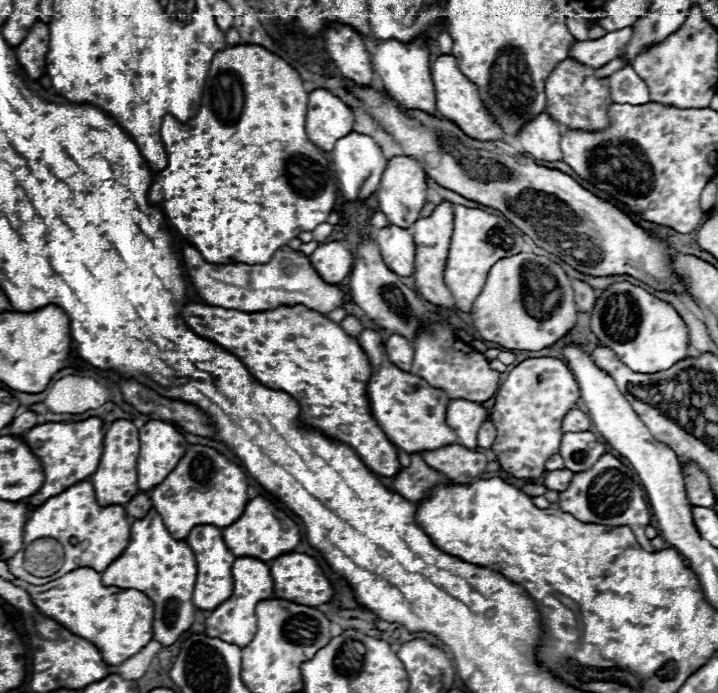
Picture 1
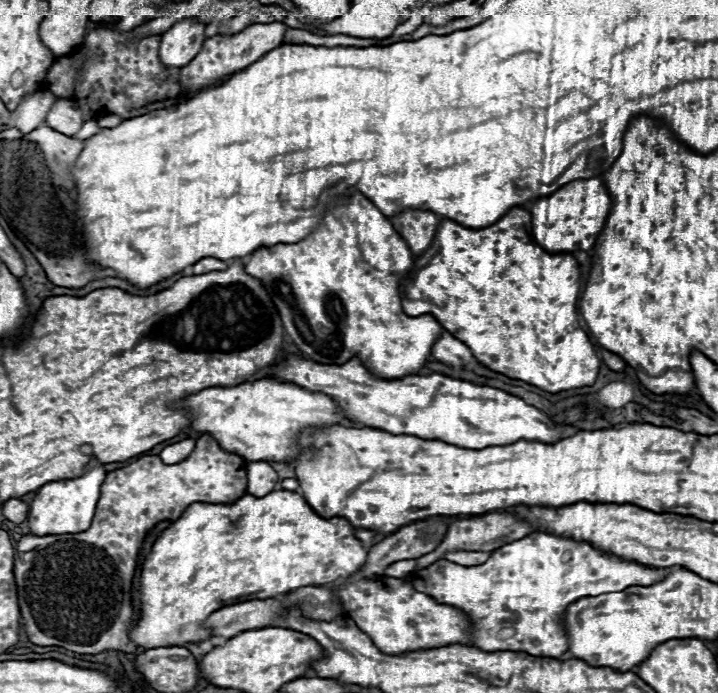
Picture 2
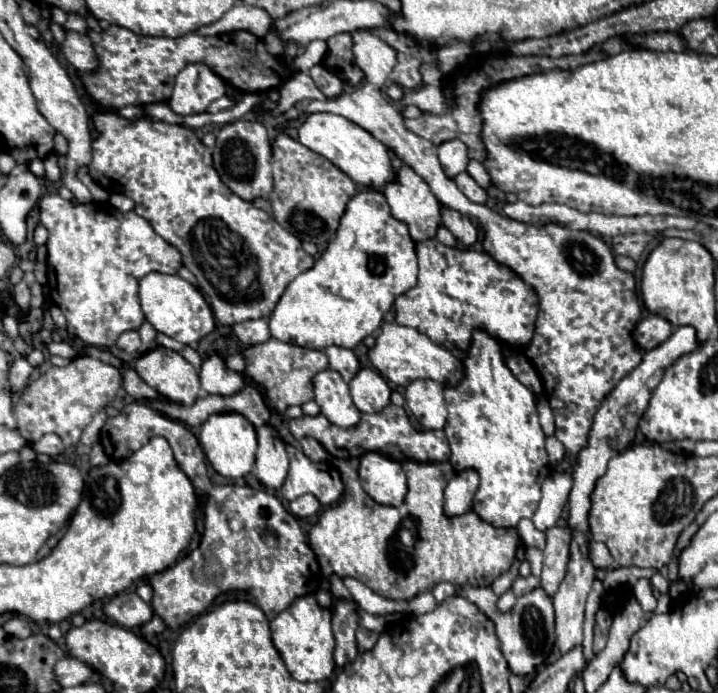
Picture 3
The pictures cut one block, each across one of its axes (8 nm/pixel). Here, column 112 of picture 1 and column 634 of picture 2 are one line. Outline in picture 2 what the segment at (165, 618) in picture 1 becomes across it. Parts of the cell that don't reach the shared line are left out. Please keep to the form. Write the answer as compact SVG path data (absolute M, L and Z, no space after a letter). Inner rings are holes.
M532 532L526 538L514 540L504 544L502 548L494 550L490 558L480 566L458 566L448 560L438 560L424 570L414 574L414 588L418 592L430 594L440 604L448 604L454 608L464 610L474 628L474 644L486 652L498 650L512 650L512 652L526 652L532 656L548 656L560 658L568 652L568 634L562 626L562 614L570 602L576 602L584 596L594 594L608 594L614 590L626 590L626 586L650 586L650 582L660 582L670 574L672 568L654 568L638 562L628 562L618 556L604 554L596 550L590 542L576 542L566 536L556 536L550 532Z

